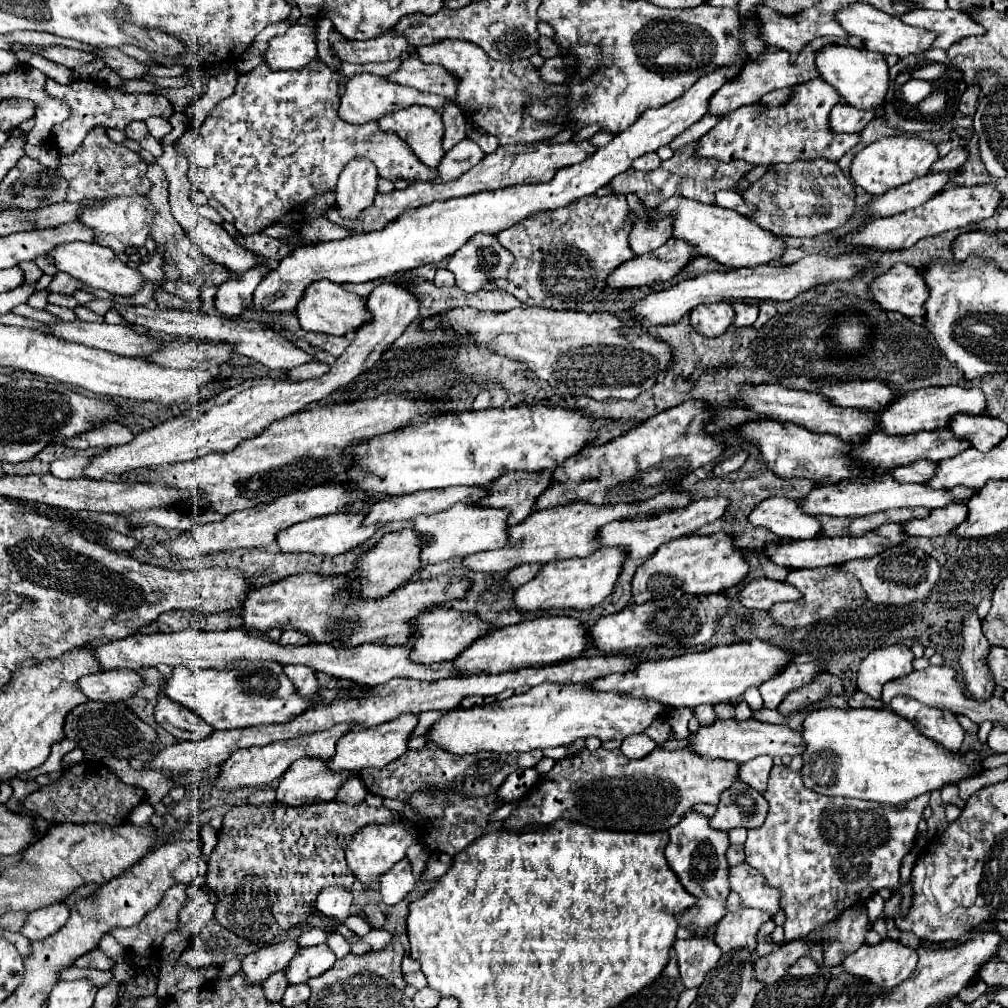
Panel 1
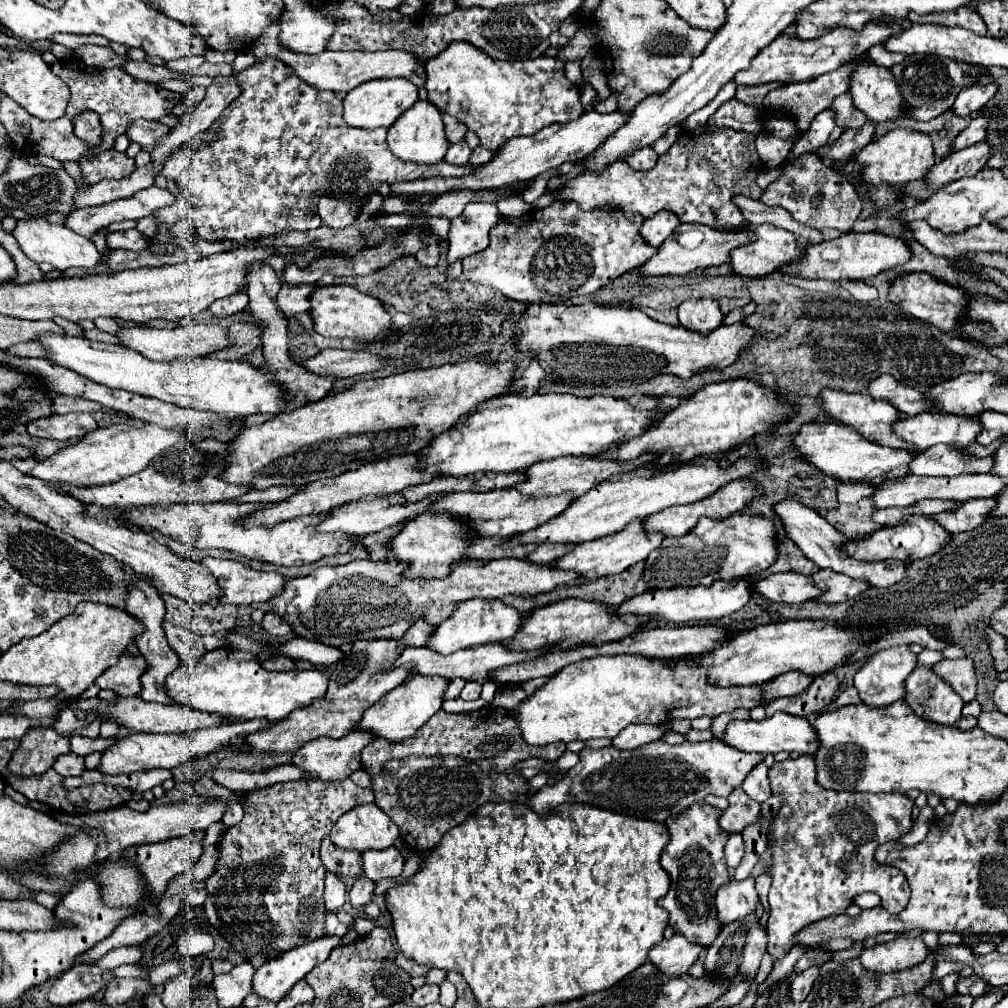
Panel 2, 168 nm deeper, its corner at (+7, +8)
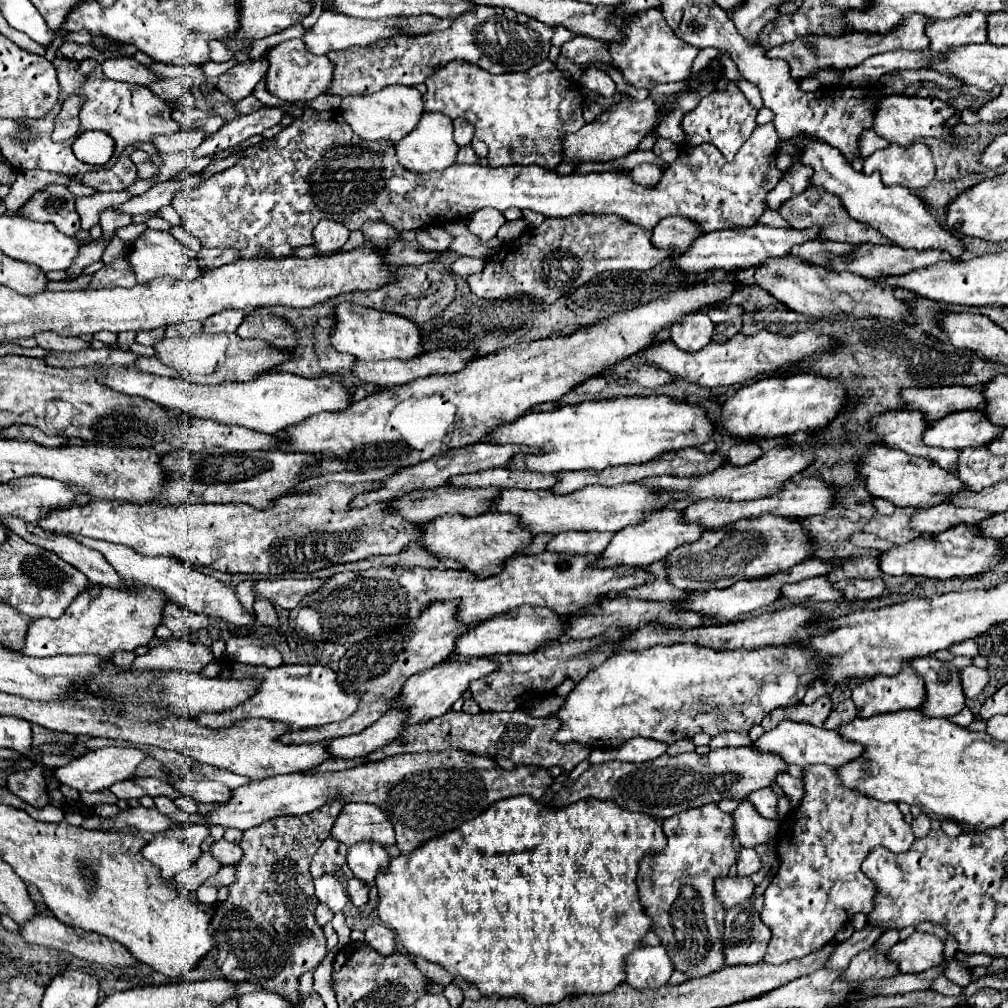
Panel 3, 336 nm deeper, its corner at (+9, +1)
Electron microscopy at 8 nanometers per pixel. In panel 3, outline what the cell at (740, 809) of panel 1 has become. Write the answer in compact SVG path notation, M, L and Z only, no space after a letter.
M742 801L732 817L742 847L756 847L760 843L766 843L772 833L778 833L780 827L780 823L764 819L760 813L756 813L756 809L748 801Z

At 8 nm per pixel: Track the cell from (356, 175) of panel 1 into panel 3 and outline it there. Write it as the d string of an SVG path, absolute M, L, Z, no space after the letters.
M322 219L314 231L312 231L312 247L318 251L320 257L334 255L342 249L342 245L348 241L350 231L332 219Z

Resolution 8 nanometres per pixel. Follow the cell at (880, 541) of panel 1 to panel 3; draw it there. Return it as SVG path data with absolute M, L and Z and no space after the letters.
M956 525L944 533L918 537L902 547L884 551L880 557L880 569L886 575L916 575L932 579L952 579L952 577L974 577L994 569L994 565L1004 557L998 539L988 539L980 533L976 525Z

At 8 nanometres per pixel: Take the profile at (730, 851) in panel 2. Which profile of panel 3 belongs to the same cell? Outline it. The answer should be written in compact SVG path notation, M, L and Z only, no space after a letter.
M742 849L738 859L738 873L740 875L752 875L762 869L762 859L754 849Z

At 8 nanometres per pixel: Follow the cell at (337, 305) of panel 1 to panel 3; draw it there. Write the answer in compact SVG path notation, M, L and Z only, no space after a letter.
M352 303L338 305L336 313L336 325L332 329L332 347L336 351L344 351L354 355L360 361L382 361L382 359L412 359L424 353L422 347L422 335L414 321L408 321L406 317L396 317L392 313L380 313L376 309L366 309Z

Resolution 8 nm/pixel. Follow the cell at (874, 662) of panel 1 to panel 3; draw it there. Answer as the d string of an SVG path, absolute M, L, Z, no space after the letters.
M906 663L898 675L876 675L852 689L852 701L862 719L878 713L920 709L924 697L924 681L914 669L910 669L910 663Z

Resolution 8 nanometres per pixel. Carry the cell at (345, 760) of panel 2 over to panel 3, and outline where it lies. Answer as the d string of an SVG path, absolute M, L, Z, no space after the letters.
M384 713L380 721L364 729L362 733L338 737L328 741L328 751L334 759L354 759L354 757L366 757L368 753L388 745L388 741L394 741L400 737L404 725L404 713Z

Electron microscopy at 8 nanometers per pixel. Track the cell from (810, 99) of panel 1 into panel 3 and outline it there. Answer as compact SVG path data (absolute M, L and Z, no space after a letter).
M868 129L868 131L864 131L862 137L860 137L860 155L866 159L866 157L870 157L874 151L886 149L888 145L890 145L890 143L888 143L886 139L878 137L872 129Z

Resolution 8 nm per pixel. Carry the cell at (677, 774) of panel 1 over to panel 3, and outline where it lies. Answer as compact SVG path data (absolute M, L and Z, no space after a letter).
M724 747L710 751L708 755L682 753L676 757L662 755L646 763L622 763L608 761L592 765L580 775L566 791L558 793L556 803L568 805L586 797L596 797L602 801L616 801L620 807L630 811L648 813L656 819L672 817L684 809L700 807L706 803L718 803L722 799L746 799L748 793L770 787L776 775L786 773L788 763L774 753L760 753L754 747Z

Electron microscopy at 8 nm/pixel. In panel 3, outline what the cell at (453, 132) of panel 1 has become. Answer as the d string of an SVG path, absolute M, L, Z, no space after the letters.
M454 119L454 141L464 147L464 145L470 145L472 141L472 135L474 135L474 127L464 121L464 119Z

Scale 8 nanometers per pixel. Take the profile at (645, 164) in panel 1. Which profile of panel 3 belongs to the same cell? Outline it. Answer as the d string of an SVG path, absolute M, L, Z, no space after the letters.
M642 163L642 165L636 165L630 171L630 177L632 177L632 181L636 181L636 183L640 183L644 187L652 187L652 185L656 185L656 181L660 181L662 171L656 165Z

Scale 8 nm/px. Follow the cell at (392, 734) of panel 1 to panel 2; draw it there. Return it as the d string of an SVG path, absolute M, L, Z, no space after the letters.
M412 676L404 684L396 686L386 696L382 696L374 706L370 706L364 712L364 716L358 722L358 726L354 728L354 732L368 732L374 738L388 740L390 744L402 742L402 740L410 738L424 722L428 722L440 710L446 686L448 686L446 678L438 678L438 676L434 676L434 678L430 678L430 676Z

